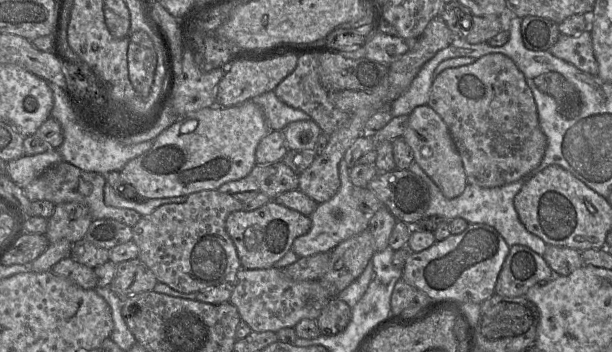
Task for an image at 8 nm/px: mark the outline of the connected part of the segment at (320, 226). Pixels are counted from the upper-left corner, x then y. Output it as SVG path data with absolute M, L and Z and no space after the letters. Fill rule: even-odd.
M344 158L339 162L340 187L336 194L329 200L318 204L316 209L311 213L310 218L312 226L310 230L301 236L295 238L292 244L292 250L300 257L306 257L321 252L329 252L340 242L368 229L369 216L365 214L357 205L353 197L354 185L350 180L350 169ZM333 210L341 210L341 218L333 216Z

